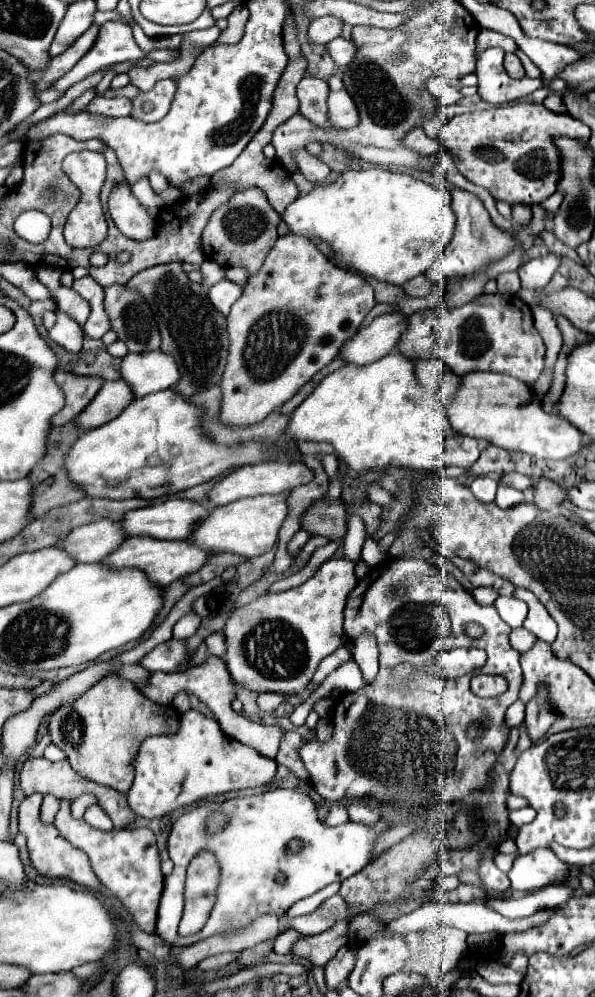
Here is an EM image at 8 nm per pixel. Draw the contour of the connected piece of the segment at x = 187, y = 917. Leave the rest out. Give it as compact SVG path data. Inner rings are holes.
M204 849L200 851L190 867L188 867L188 879L186 879L186 905L184 905L184 917L180 925L180 935L192 935L198 933L214 903L216 903L216 889L220 885L220 865L212 851Z

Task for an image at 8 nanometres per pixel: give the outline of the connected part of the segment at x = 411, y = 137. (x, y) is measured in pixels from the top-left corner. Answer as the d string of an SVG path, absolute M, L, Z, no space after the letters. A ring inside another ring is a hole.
M418 127L418 129L410 131L410 133L406 135L404 143L406 143L406 147L410 147L410 149L414 149L414 151L422 153L422 155L434 155L434 153L436 153L436 151L440 151L440 147L442 147L436 139L426 137L426 133L422 131L422 127Z

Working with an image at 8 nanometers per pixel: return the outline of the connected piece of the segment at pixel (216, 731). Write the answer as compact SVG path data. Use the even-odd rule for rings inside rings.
M200 711L180 715L180 727L170 735L146 737L138 749L136 777L128 791L128 805L142 819L160 819L192 803L228 791L266 785L276 775L276 761L224 735L220 725Z

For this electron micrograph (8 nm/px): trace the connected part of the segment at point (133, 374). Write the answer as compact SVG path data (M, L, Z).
M144 351L144 353L128 353L120 363L120 377L128 383L134 397L144 397L162 389L172 387L178 381L178 369L172 357L162 351Z

